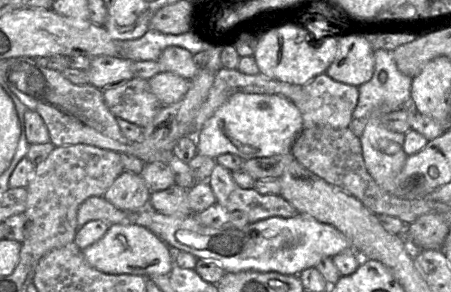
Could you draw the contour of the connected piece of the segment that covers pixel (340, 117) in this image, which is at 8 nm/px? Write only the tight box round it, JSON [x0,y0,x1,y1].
[294,73,358,129]

